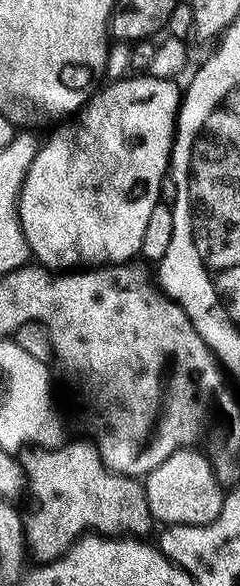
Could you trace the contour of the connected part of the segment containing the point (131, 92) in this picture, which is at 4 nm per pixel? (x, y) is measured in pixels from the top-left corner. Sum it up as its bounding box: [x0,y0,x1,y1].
[17,73,181,269]

